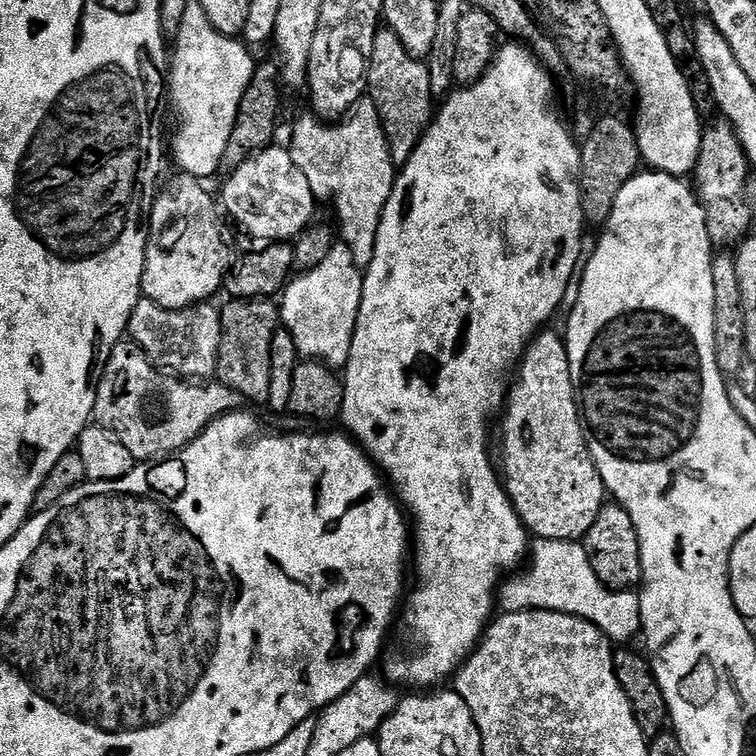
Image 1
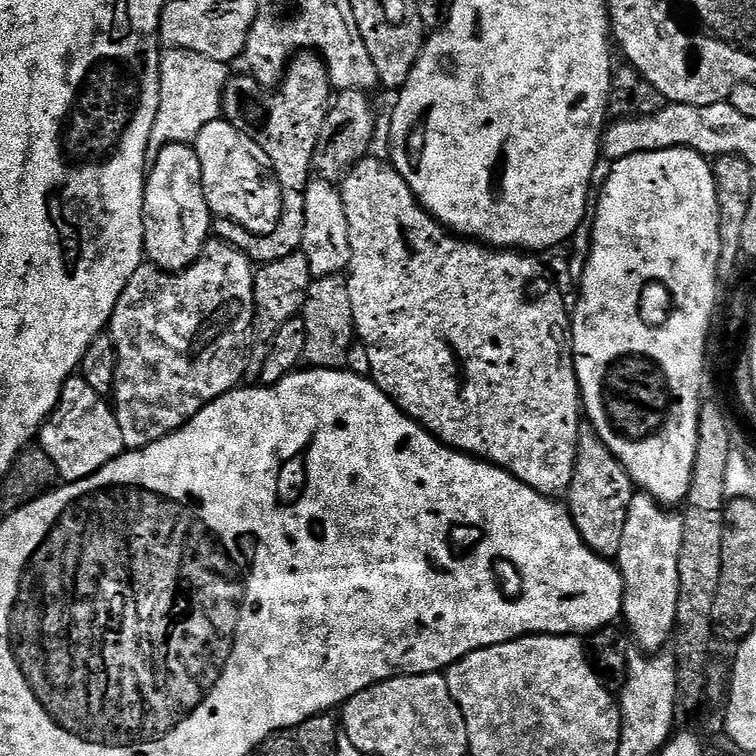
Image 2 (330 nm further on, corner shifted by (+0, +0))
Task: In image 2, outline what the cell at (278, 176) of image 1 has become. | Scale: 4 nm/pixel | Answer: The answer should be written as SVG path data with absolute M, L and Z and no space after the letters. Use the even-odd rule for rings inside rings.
M221 118L201 124L194 147L198 162L202 162L202 187L213 217L257 234L272 232L274 226L278 226L282 214L280 184L254 147L253 141L235 124Z

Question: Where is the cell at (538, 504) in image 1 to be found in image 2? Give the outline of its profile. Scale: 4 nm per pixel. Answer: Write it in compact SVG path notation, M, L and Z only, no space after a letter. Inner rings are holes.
M372 159L358 161L339 185L342 206L346 210L346 222L350 226L352 257L346 269L350 306L354 310L356 335L368 355L370 378L411 420L419 420L423 428L437 436L449 448L505 468L511 476L538 490L543 496L556 498L559 497L559 492L560 495L567 493L574 478L576 451L582 427L582 405L570 339L570 308L569 305L564 305L564 296L560 293L559 286L552 281L552 276L548 273L547 266L540 261L539 255L523 250L489 248L475 240L461 238L449 232L421 206L410 190L406 178L402 178L402 174L398 174L398 170L387 159Z

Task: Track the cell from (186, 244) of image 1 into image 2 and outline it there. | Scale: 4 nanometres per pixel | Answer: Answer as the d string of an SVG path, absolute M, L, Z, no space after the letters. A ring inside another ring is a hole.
M191 143L168 144L158 158L151 161L144 181L144 254L147 263L155 264L163 272L182 272L189 268L210 239L213 219L202 187L202 162L198 162L195 147Z

